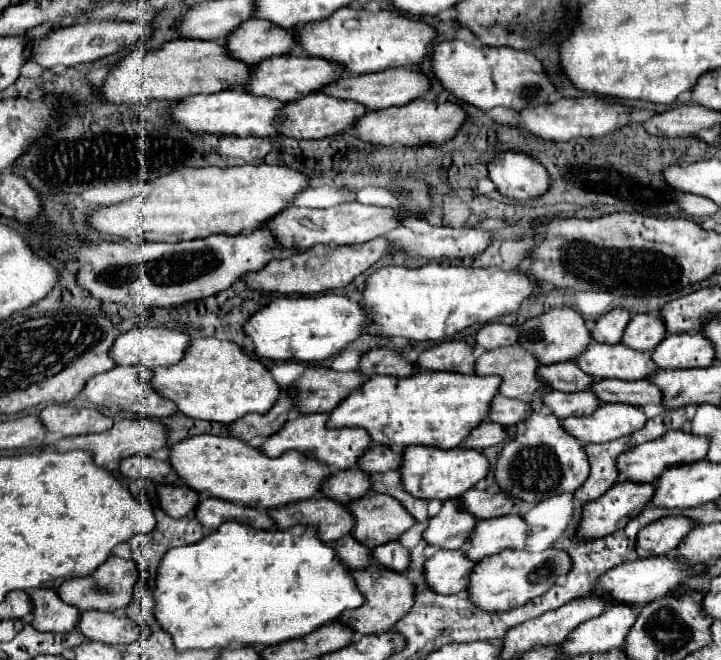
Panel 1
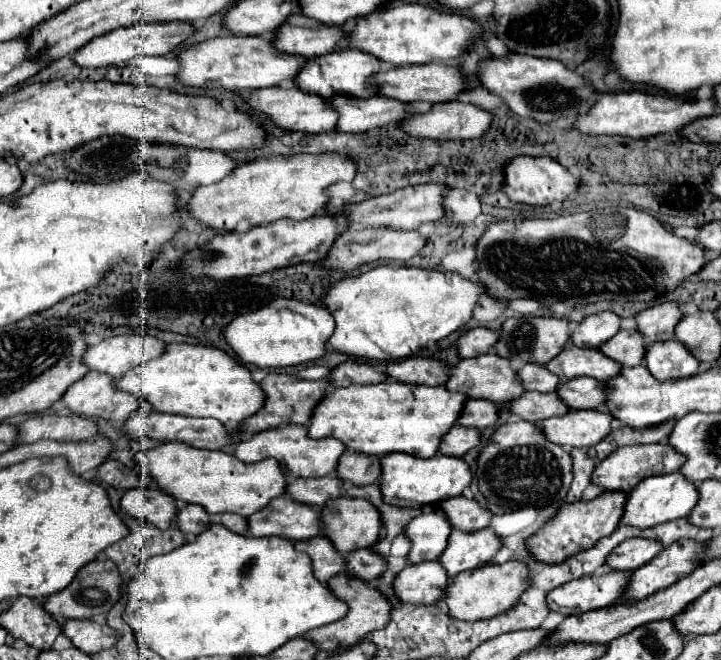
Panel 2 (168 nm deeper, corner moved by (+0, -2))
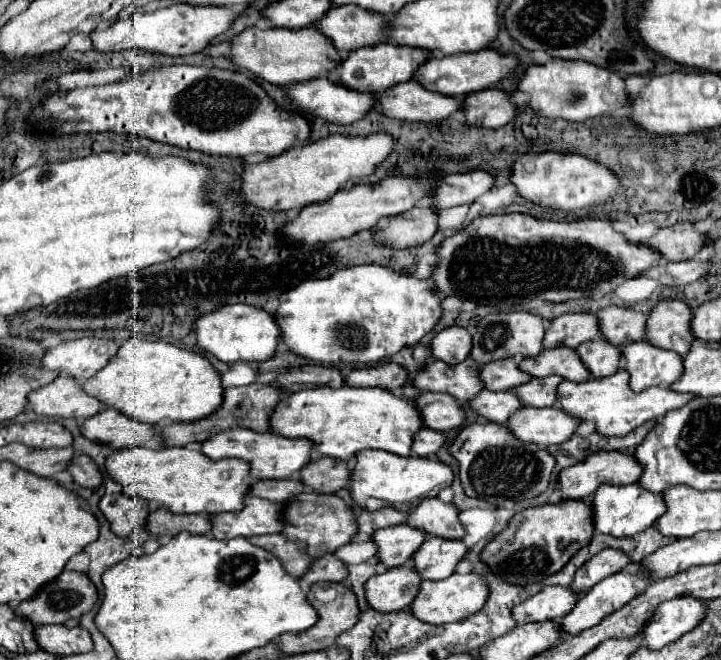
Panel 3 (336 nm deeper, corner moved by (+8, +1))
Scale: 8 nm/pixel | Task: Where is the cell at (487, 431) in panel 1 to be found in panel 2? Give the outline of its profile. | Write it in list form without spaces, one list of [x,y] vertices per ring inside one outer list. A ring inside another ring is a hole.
[[[453,427],[445,439],[439,445],[439,451],[443,455],[451,455],[451,457],[463,457],[469,449],[481,445],[481,433],[479,429],[471,429],[471,427]]]

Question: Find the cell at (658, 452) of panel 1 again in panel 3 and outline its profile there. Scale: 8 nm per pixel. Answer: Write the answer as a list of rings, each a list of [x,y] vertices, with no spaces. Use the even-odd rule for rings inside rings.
[[[597,452],[577,462],[575,466],[561,470],[557,480],[557,490],[561,494],[561,500],[569,500],[569,498],[589,500],[601,484],[633,484],[639,480],[639,476],[641,476],[641,466],[633,456],[627,456],[621,452]]]

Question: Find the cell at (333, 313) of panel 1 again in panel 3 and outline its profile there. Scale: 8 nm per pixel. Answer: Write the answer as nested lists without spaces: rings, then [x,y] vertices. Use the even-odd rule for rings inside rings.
[[[233,304],[225,308],[217,308],[217,312],[209,312],[209,316],[199,316],[193,324],[195,344],[213,354],[217,360],[233,364],[233,362],[263,362],[269,360],[279,346],[281,332],[273,322],[273,314],[247,306],[247,304]]]

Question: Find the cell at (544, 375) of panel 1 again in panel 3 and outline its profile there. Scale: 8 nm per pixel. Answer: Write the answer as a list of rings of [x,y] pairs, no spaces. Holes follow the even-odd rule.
[[[503,358],[503,360],[493,360],[489,364],[483,364],[479,368],[479,378],[481,378],[483,386],[491,392],[511,390],[511,388],[531,380],[529,374],[519,370],[519,366],[513,358]]]

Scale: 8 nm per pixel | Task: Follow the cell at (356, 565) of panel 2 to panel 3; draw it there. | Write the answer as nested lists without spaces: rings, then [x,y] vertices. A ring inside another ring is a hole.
[[[333,554],[313,560],[309,566],[309,572],[303,576],[303,580],[309,586],[317,584],[317,582],[343,582],[345,578],[347,578],[347,568]]]

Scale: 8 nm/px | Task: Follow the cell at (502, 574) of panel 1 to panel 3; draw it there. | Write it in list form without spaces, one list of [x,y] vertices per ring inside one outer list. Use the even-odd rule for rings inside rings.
[[[473,572],[469,574],[453,574],[445,580],[423,580],[419,594],[413,600],[411,606],[411,614],[417,616],[417,620],[421,622],[429,622],[429,624],[449,624],[449,622],[459,622],[471,614],[475,614],[479,608],[483,608],[485,600],[487,600],[487,580],[483,576],[477,576]]]

